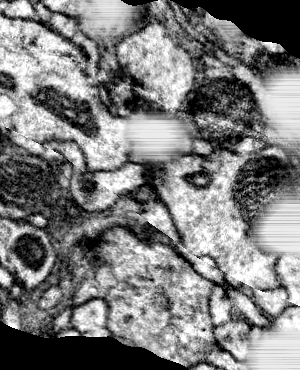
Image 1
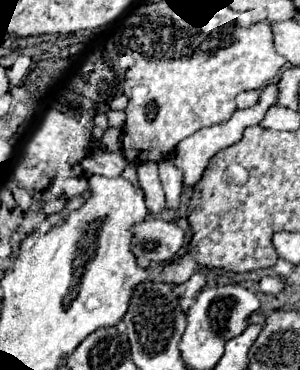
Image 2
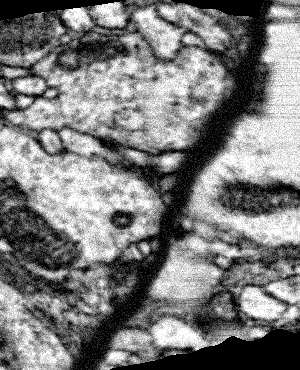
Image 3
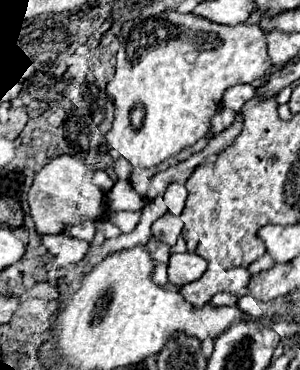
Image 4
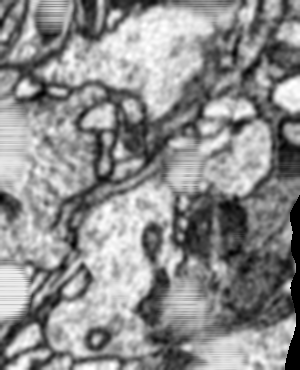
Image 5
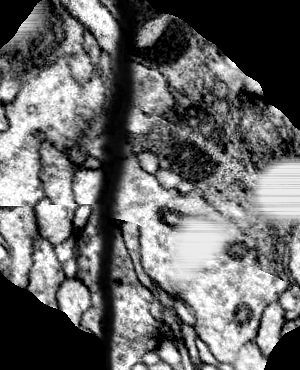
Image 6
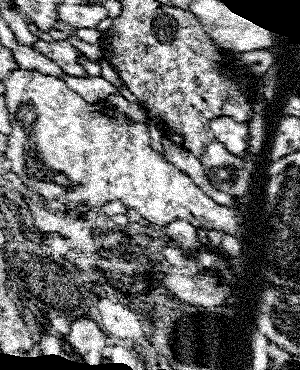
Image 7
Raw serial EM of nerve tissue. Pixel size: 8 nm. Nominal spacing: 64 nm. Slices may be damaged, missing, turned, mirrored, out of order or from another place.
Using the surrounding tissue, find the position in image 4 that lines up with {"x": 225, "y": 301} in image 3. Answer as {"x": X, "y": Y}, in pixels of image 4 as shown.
{"x": 10, "y": 219}

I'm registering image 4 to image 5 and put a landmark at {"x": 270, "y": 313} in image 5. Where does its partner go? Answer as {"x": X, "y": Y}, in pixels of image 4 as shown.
{"x": 35, "y": 27}

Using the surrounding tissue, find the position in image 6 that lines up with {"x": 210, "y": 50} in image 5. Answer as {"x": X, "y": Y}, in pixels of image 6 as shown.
{"x": 92, "y": 60}

